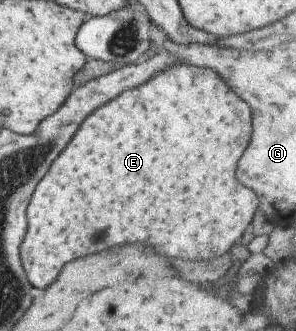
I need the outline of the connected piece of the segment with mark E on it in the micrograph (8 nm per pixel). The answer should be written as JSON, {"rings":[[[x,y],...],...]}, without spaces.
{"rings":[[[184,63],[166,66],[150,76],[146,83],[123,91],[112,101],[97,107],[84,118],[74,132],[74,137],[70,139],[70,143],[50,164],[31,193],[25,213],[28,231],[19,245],[19,256],[28,283],[32,287],[47,288],[58,277],[62,265],[68,261],[90,255],[90,253],[98,253],[116,245],[124,245],[124,243],[148,243],[158,253],[180,257],[180,259],[210,259],[231,251],[234,243],[239,241],[242,231],[246,229],[246,225],[250,223],[258,205],[256,195],[244,185],[240,185],[234,177],[236,161],[246,149],[248,141],[250,141],[250,109],[242,99],[238,99],[238,95],[234,95],[224,85],[224,81],[218,77],[218,73],[212,71],[212,68]]]}

